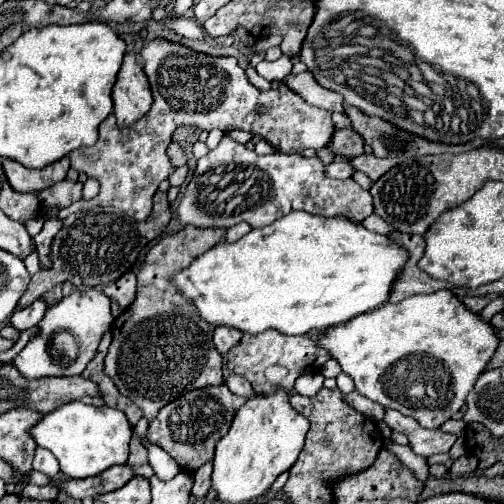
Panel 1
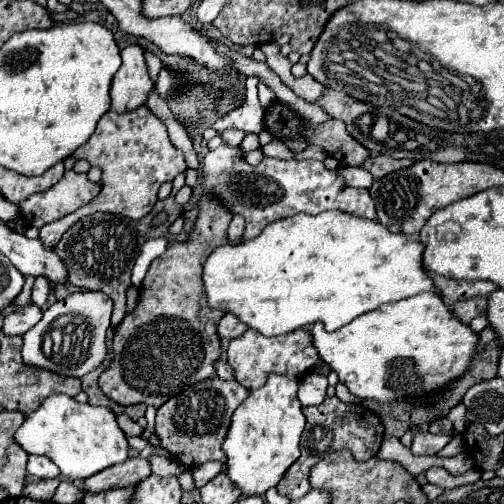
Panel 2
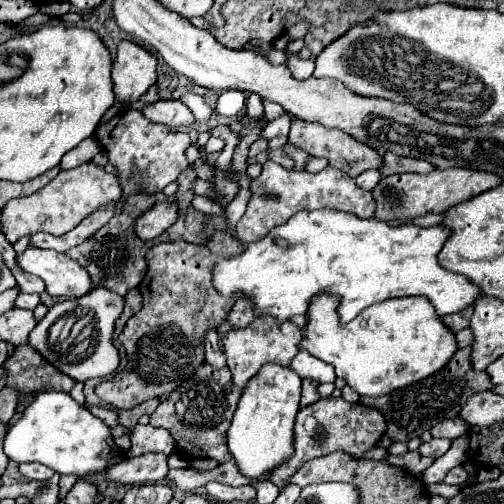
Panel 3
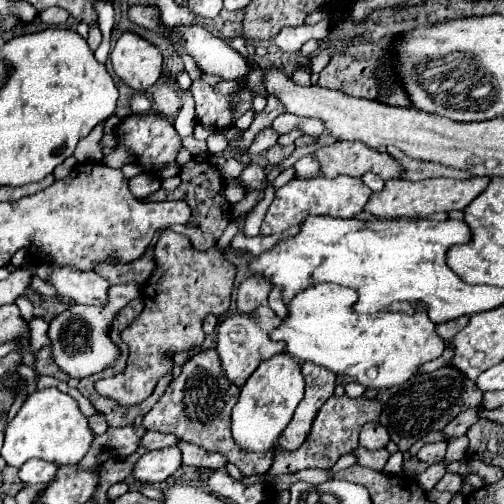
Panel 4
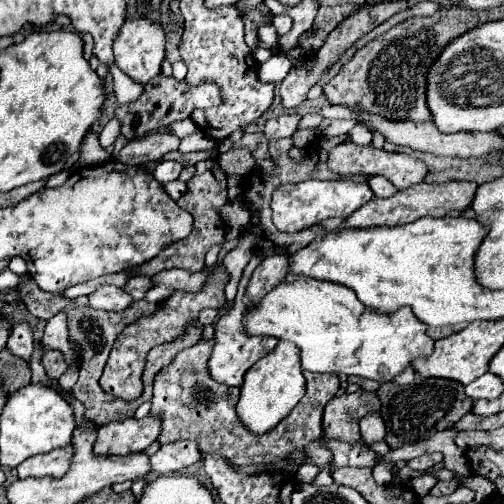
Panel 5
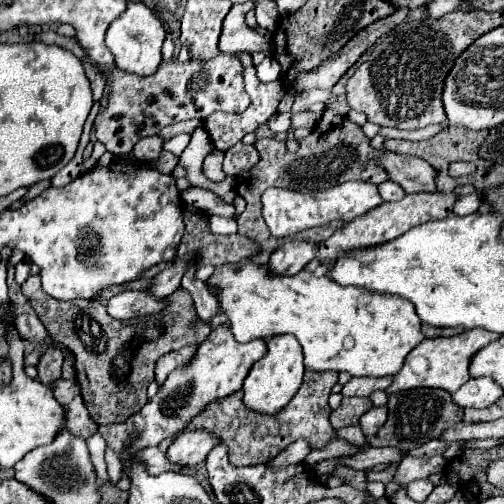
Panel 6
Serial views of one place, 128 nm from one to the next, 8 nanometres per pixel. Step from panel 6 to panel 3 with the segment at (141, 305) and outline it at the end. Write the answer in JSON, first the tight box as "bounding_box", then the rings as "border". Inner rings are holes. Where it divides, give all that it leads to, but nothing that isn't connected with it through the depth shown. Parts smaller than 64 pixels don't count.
{"bounding_box":[18,246,94,298],"border":[[[28,246],[26,252],[18,254],[18,264],[24,272],[40,276],[50,296],[80,298],[94,288],[88,272],[60,252]]]}

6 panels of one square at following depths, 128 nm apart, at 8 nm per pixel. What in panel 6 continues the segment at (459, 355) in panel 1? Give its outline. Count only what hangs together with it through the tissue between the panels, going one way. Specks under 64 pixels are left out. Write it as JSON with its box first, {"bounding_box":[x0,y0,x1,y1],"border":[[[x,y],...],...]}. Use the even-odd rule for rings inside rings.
{"bounding_box":[206,264,424,377],"border":[[[222,264],[214,268],[206,284],[216,288],[220,308],[228,316],[232,334],[238,342],[270,338],[286,332],[294,334],[304,352],[304,366],[310,370],[346,370],[353,377],[394,376],[400,372],[408,352],[424,340],[420,332],[420,318],[412,302],[392,294],[376,294],[356,286],[340,286],[332,278],[316,276],[308,270],[300,270],[294,276],[276,276],[270,272],[268,264]]]}

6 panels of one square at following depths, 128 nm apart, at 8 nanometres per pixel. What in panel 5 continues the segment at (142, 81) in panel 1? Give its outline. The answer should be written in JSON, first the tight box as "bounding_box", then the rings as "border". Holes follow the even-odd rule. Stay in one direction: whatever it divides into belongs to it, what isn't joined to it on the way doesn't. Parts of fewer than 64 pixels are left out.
{"bounding_box":[78,18,166,166],"border":[[[138,18],[138,20],[126,20],[122,24],[116,40],[114,40],[114,58],[116,66],[128,74],[132,80],[144,84],[152,80],[160,72],[160,62],[164,60],[164,44],[166,44],[166,34],[162,24],[150,20],[150,18]],[[94,132],[86,134],[78,164],[80,164],[80,166],[98,166],[98,164],[106,164],[110,158],[112,158],[112,156],[98,144],[98,136],[96,136]]]}

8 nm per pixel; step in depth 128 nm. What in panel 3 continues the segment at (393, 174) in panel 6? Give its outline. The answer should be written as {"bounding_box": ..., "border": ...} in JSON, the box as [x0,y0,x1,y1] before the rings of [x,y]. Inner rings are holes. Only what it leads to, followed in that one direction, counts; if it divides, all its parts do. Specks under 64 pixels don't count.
{"bounding_box":[288,120,382,176],"border":[[[294,120],[294,122],[292,122],[288,142],[290,142],[294,148],[304,150],[308,156],[326,158],[326,160],[328,160],[328,166],[338,168],[340,172],[344,172],[344,174],[348,174],[348,176],[358,176],[358,174],[362,174],[364,170],[380,168],[380,164],[382,164],[382,156],[380,156],[374,148],[368,148],[366,144],[360,144],[360,140],[352,140],[352,136],[348,136],[348,134],[336,130],[336,128],[330,130],[330,128],[324,128],[324,126],[320,126],[320,124],[306,122],[306,120]]]}

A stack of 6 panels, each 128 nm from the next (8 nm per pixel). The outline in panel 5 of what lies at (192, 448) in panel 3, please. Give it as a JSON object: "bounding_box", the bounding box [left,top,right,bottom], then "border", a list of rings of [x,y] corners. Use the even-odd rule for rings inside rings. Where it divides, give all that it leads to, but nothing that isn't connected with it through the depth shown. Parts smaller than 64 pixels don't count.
{"bounding_box":[152,340,338,466],"border":[[[202,340],[196,346],[178,352],[172,364],[168,364],[168,368],[156,374],[152,414],[162,414],[162,434],[158,438],[160,444],[176,442],[182,438],[196,440],[200,446],[200,452],[204,454],[222,452],[234,466],[248,466],[248,464],[278,462],[294,448],[308,446],[324,438],[322,412],[326,402],[334,398],[338,390],[336,374],[304,372],[306,394],[300,400],[300,404],[276,428],[272,428],[272,432],[264,436],[256,436],[248,432],[248,428],[244,428],[244,424],[236,416],[236,402],[240,396],[240,388],[232,388],[232,386],[228,388],[224,384],[216,384],[208,374],[210,352],[212,352],[212,340]]]}

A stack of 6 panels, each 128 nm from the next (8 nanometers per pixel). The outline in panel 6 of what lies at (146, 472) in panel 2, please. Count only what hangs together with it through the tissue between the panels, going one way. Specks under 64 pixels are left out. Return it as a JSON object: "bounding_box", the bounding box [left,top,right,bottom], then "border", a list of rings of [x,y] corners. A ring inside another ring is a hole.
{"bounding_box":[166,430,220,468],"border":[[[192,430],[180,434],[166,454],[174,464],[182,464],[184,468],[196,468],[206,460],[208,452],[218,444],[220,444],[218,436],[204,430]]]}

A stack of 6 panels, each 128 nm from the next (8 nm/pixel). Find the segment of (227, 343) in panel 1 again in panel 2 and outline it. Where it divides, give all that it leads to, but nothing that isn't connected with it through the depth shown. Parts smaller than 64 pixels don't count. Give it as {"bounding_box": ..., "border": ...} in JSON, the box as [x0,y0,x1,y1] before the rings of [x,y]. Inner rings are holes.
{"bounding_box":[218,314,246,340],"border":[[[224,314],[220,324],[218,324],[218,334],[220,338],[226,338],[226,340],[232,340],[236,336],[242,336],[246,332],[246,324],[242,324],[240,320],[236,320],[236,316],[232,314]]]}

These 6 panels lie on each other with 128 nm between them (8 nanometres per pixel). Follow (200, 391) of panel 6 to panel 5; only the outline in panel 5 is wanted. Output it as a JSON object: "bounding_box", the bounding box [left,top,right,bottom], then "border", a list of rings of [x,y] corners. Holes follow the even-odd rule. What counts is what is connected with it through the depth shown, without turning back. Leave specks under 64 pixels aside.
{"bounding_box":[94,252,278,456],"border":[[[255,252],[250,262],[243,270],[242,277],[238,284],[238,290],[235,297],[235,304],[226,310],[216,326],[214,326],[214,346],[212,346],[212,354],[210,354],[210,360],[208,360],[208,372],[214,376],[216,382],[220,384],[228,384],[228,386],[242,386],[242,380],[244,380],[244,374],[248,372],[248,368],[252,364],[256,364],[260,358],[264,358],[266,354],[270,354],[274,350],[274,346],[278,344],[276,338],[270,338],[270,336],[246,336],[244,328],[242,328],[242,318],[248,310],[248,306],[244,304],[244,294],[246,286],[251,278],[252,272],[257,266],[264,260],[266,256]],[[144,416],[142,420],[128,418],[124,422],[114,422],[98,428],[98,440],[94,452],[100,456],[116,454],[126,456],[134,452],[144,452],[160,436],[160,416]]]}

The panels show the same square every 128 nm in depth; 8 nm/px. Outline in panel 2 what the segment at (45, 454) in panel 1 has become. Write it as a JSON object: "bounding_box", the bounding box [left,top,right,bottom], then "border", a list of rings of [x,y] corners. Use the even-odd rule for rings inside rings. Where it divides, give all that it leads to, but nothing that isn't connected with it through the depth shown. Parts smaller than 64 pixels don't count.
{"bounding_box":[26,456,60,480],"border":[[[30,456],[26,470],[28,470],[28,474],[32,474],[34,478],[40,478],[40,480],[60,476],[60,470],[56,468],[56,464],[52,464],[52,460],[48,460],[46,456]]]}

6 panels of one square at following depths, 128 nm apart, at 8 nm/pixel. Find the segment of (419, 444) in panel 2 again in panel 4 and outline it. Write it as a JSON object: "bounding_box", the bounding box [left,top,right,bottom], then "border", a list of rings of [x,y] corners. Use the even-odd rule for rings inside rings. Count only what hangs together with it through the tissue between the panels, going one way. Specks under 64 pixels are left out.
{"bounding_box":[416,442,446,464],"border":[[[434,442],[434,444],[422,446],[416,458],[422,460],[422,462],[428,462],[428,464],[436,464],[444,458],[444,454],[446,454],[446,444],[444,442]]]}

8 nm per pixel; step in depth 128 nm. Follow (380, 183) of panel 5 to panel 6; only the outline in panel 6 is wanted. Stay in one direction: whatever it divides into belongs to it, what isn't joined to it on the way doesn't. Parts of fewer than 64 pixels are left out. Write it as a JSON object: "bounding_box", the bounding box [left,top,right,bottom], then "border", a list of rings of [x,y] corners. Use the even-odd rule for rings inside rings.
{"bounding_box":[378,182,404,200],"border":[[[384,182],[384,184],[380,184],[378,186],[380,188],[380,196],[384,198],[384,200],[400,200],[400,198],[404,198],[404,190],[398,186],[398,184],[394,184],[394,182]]]}

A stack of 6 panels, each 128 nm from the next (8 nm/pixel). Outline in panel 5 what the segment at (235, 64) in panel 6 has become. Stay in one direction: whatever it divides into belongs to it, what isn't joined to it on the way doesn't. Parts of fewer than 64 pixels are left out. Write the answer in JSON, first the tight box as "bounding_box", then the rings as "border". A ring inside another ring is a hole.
{"bounding_box":[114,76,224,140],"border":[[[154,76],[150,82],[144,84],[144,92],[140,94],[140,100],[134,100],[132,104],[122,104],[116,108],[114,118],[120,120],[120,136],[126,140],[140,138],[144,134],[156,132],[160,126],[170,126],[172,122],[190,118],[190,114],[200,108],[212,108],[220,106],[224,100],[220,96],[220,88],[216,88],[210,80],[204,84],[188,84],[186,80],[176,80],[174,76]]]}

